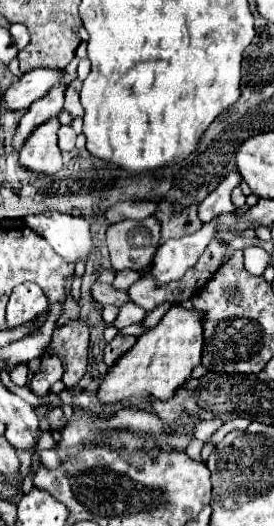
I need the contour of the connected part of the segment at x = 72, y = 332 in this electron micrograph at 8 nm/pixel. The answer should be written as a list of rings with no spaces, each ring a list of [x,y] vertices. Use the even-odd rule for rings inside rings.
[[[73,321],[53,331],[53,339],[47,351],[61,359],[65,367],[63,383],[67,389],[75,387],[79,379],[85,375],[87,347],[89,347],[89,329],[81,321]]]

